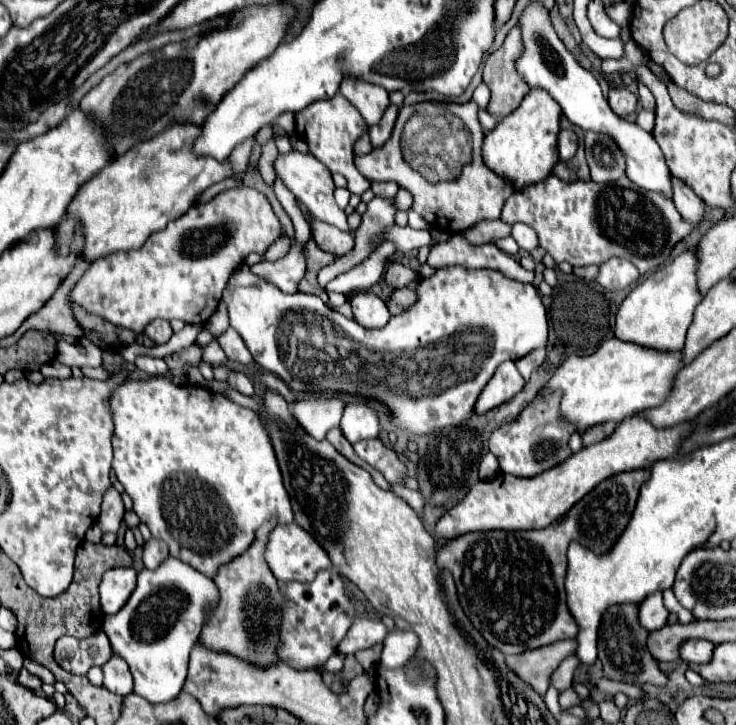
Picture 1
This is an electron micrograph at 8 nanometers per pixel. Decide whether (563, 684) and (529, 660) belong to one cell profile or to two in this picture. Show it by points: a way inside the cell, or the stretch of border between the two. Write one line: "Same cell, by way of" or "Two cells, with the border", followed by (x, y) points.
Two cells, with the border (551, 688), (550, 677), (555, 673), (555, 670), (559, 667), (559, 664), (561, 664), (561, 662), (565, 658), (574, 655)

